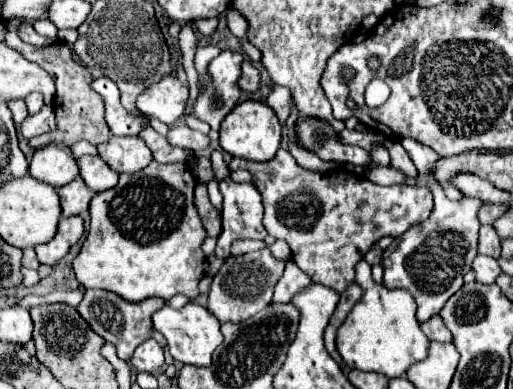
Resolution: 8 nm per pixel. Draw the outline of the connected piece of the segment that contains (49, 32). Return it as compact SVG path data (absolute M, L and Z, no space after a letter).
M37 19L37 21L33 21L33 27L35 27L35 31L39 33L39 35L45 35L45 37L51 37L51 39L55 39L57 37L57 27L49 21L49 19Z

